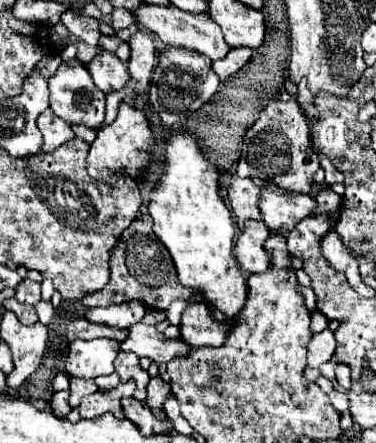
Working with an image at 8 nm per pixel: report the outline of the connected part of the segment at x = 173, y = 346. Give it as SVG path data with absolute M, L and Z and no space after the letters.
M137 323L129 327L127 339L119 341L123 351L133 351L137 357L149 357L157 365L169 363L173 357L185 357L189 345L183 341L169 341L153 325Z

